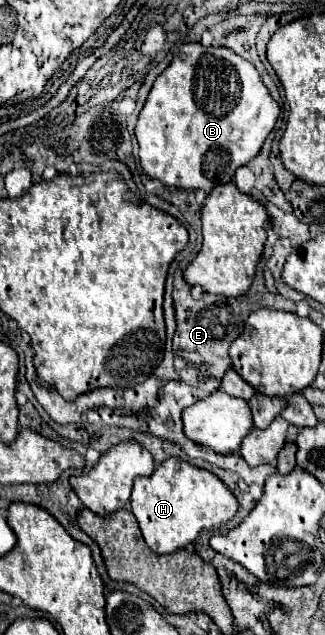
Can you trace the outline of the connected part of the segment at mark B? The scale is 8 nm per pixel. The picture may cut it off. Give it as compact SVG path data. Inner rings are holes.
M184 44L184 46L180 46L180 52L178 52L178 56L174 56L170 66L156 78L156 82L154 82L150 94L148 94L148 100L146 100L146 104L144 104L142 112L140 112L140 118L138 118L138 124L136 124L136 138L138 138L138 144L140 144L142 170L148 174L148 178L160 180L164 186L176 186L176 188L184 188L184 190L202 188L204 192L210 192L218 184L232 182L234 170L238 166L244 166L246 162L250 162L260 152L266 136L272 132L272 128L276 124L278 114L280 114L280 108L278 108L276 100L268 94L268 90L262 84L256 68L248 60L240 58L234 52L196 52L196 44Z

